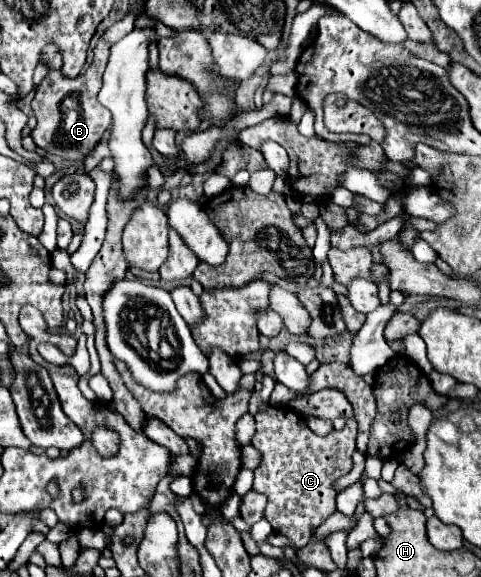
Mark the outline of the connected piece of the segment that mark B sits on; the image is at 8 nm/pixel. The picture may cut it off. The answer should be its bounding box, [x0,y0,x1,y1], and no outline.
[31,42,111,166]

